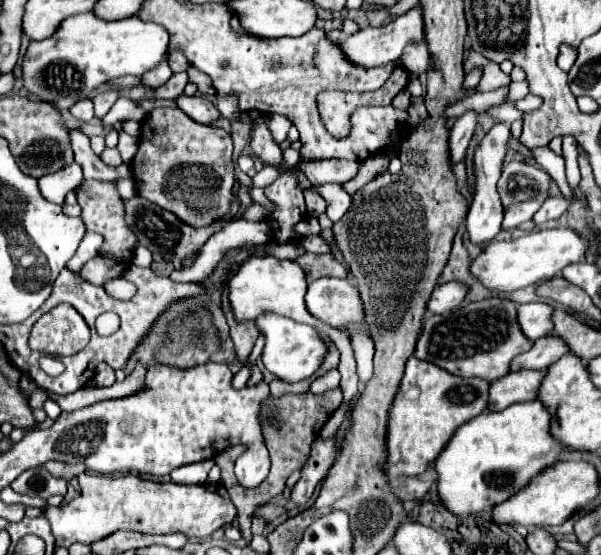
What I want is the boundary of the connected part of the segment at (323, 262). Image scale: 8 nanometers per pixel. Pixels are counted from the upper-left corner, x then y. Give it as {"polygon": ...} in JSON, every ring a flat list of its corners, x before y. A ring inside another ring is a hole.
{"polygon":[[305,252,303,256,295,258,295,262,305,270,305,276,307,276,307,282,313,282,321,276,335,276,335,278,347,278,347,272,345,268,333,258,333,254,311,254,311,252]]}

